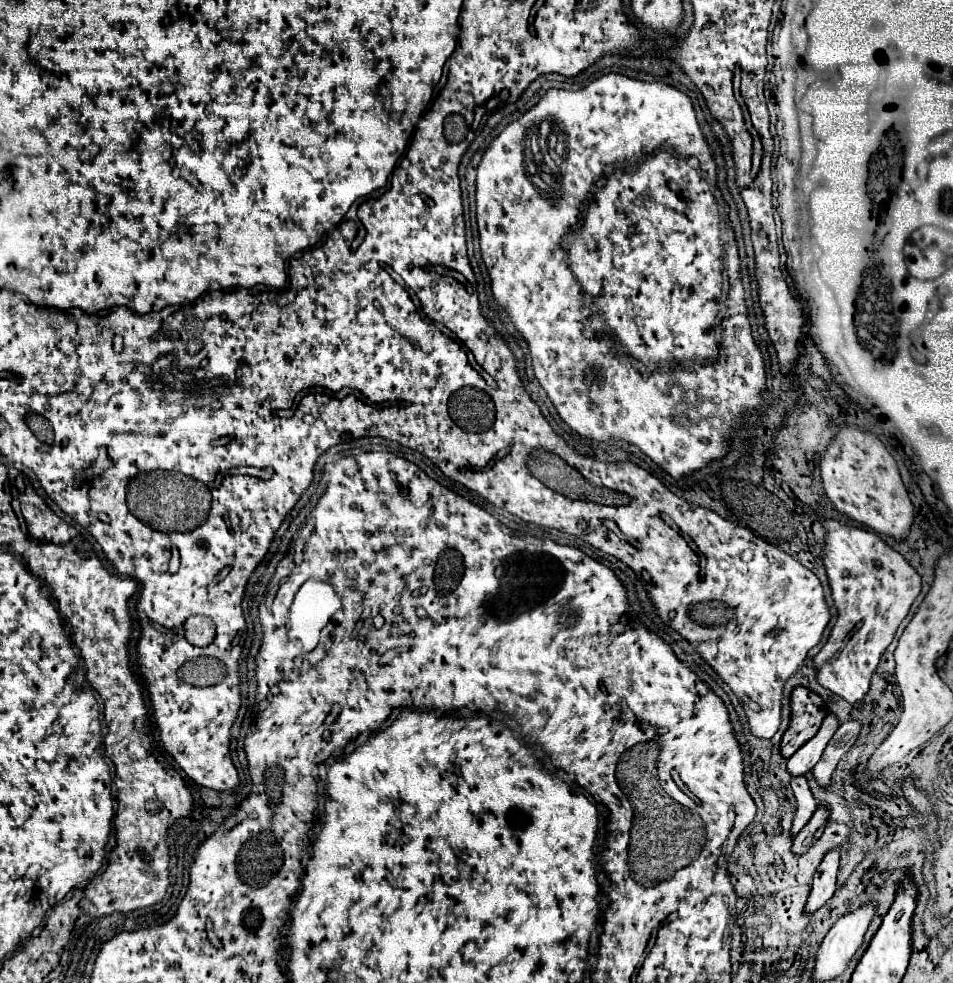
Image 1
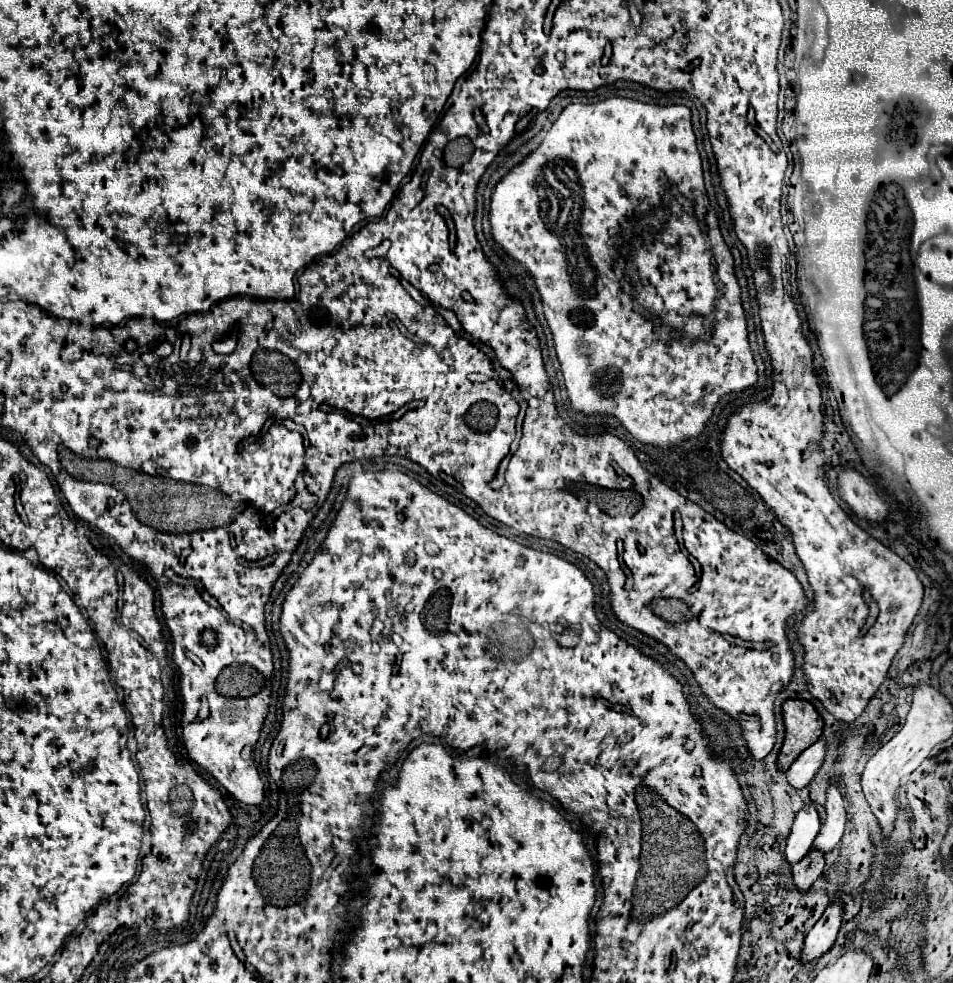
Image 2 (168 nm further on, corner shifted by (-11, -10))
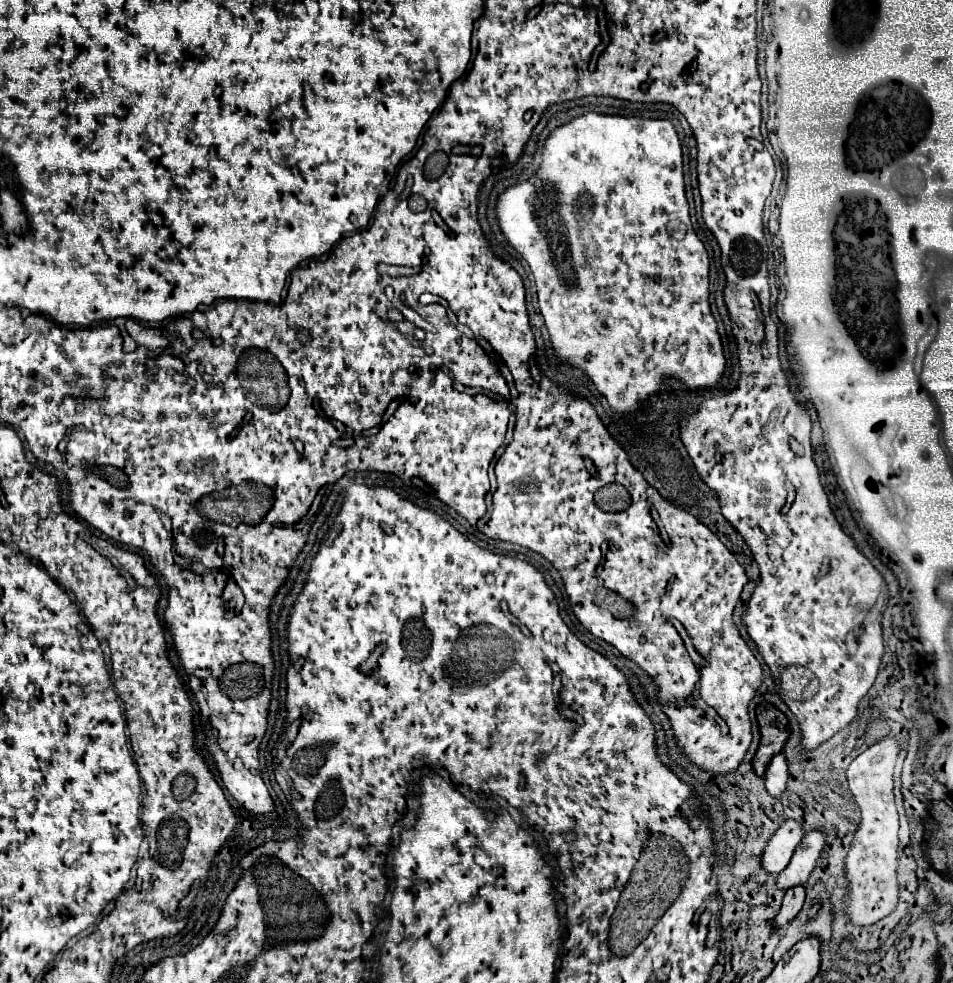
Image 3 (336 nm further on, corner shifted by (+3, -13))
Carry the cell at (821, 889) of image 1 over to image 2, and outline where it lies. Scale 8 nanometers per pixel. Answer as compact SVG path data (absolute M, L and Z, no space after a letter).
M832 899L832 903L826 907L822 917L816 921L816 925L808 931L804 949L802 949L802 959L812 961L818 959L822 953L826 953L838 935L840 923L842 923L842 913L844 905L840 899Z

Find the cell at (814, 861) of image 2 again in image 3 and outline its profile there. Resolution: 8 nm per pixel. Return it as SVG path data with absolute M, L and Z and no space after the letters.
M796 886L796 888L790 888L786 894L784 894L784 902L782 902L782 908L780 912L776 914L774 918L774 930L780 930L782 926L786 926L788 922L792 922L798 912L802 910L802 904L804 904L804 888Z

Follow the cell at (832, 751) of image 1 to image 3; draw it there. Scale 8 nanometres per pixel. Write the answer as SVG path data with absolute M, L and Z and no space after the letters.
M820 830L806 832L802 842L798 844L790 864L776 876L776 886L784 892L794 886L804 886L808 882L810 872L816 866L816 860L824 848L824 842L826 842L824 832L820 832Z

